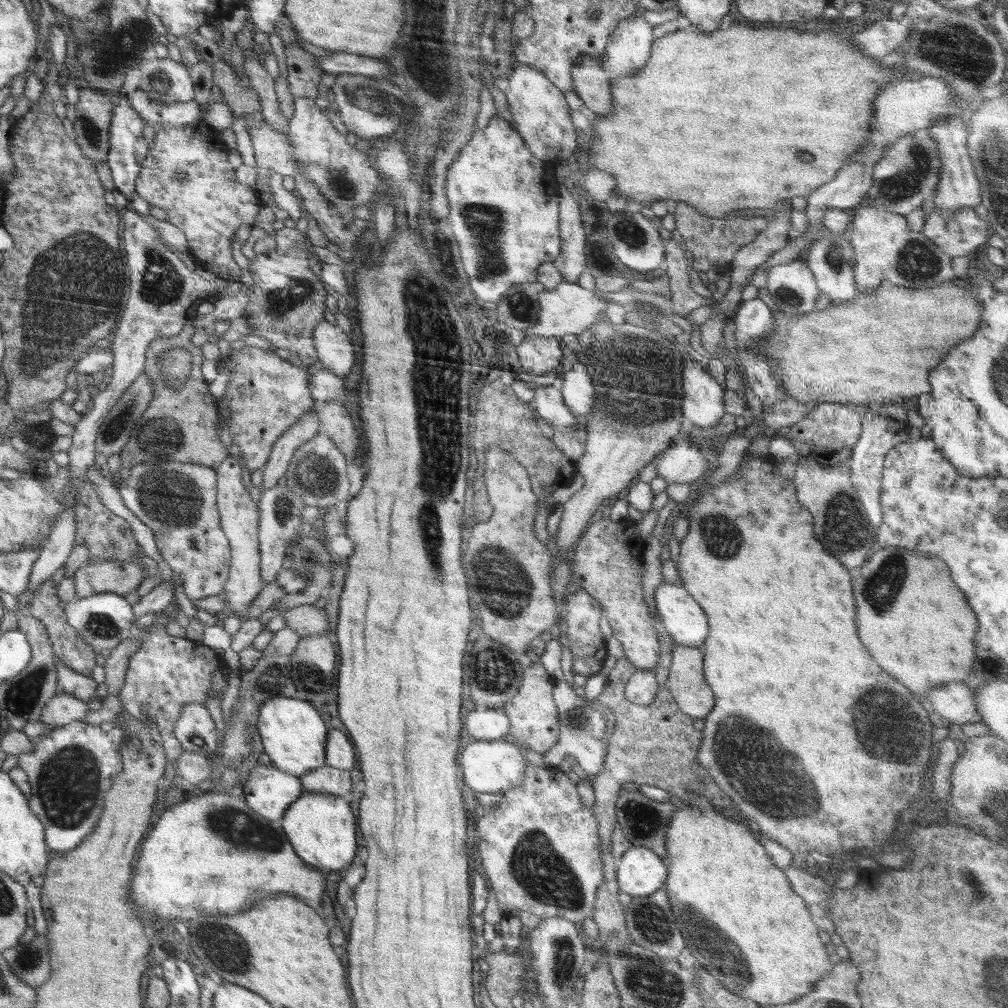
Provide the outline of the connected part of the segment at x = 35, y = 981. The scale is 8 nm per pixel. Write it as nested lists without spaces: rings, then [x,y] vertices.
[[[42,930],[32,942],[18,943],[17,946],[1,953],[9,970],[32,990],[42,986],[52,976],[50,946]]]

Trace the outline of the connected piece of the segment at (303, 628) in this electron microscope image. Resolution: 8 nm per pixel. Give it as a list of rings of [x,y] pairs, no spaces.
[[[308,604],[284,611],[281,615],[286,618],[285,626],[302,637],[328,633],[328,614],[325,608],[316,608],[313,604]]]

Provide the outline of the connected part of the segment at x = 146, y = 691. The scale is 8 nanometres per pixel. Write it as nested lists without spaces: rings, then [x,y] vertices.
[[[132,622],[131,640],[140,639],[140,648],[130,656],[124,686],[118,699],[125,711],[144,724],[152,720],[163,740],[163,748],[168,761],[177,760],[185,751],[174,736],[176,720],[184,705],[198,702],[204,705],[208,700],[208,692],[212,686],[212,676],[216,670],[225,667],[214,649],[201,641],[193,641],[186,637],[173,637],[166,632],[166,627],[150,626],[140,628]]]

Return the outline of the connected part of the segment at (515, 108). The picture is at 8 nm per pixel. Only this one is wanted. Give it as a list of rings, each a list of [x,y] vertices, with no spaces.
[[[516,64],[508,82],[509,88],[505,96],[512,116],[511,124],[530,153],[543,161],[564,163],[569,161],[568,156],[576,156],[579,131],[570,118],[571,108],[564,93],[546,75],[530,65]]]

